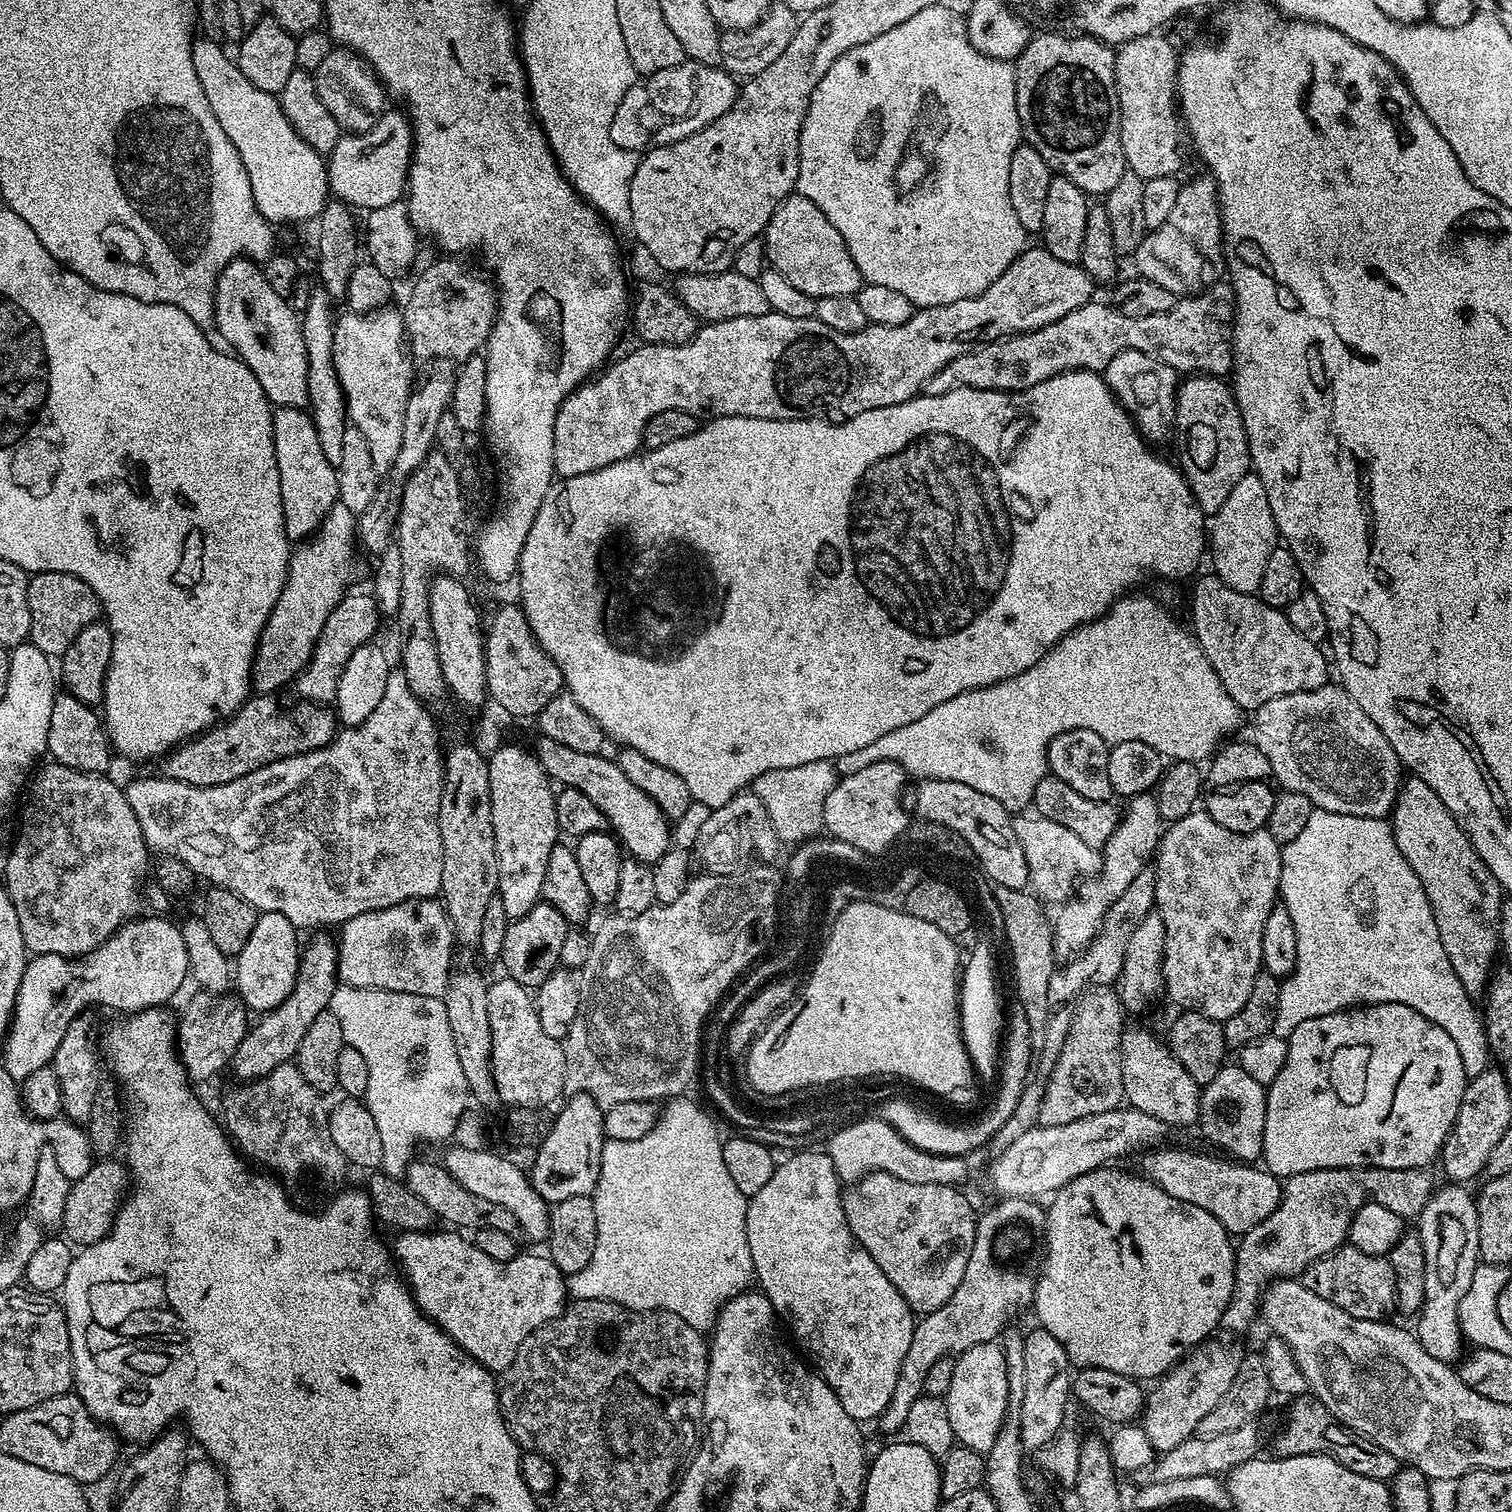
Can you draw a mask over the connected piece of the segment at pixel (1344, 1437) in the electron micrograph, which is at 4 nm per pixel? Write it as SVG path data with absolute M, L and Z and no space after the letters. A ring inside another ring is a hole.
M1311 1394L1300 1395L1291 1401L1288 1417L1276 1436L1277 1457L1282 1456L1329 1456L1338 1461L1346 1470L1354 1470L1354 1474L1362 1474L1366 1478L1374 1478L1390 1482L1396 1477L1402 1465L1390 1450L1382 1450L1378 1442L1370 1442L1365 1436L1344 1427L1322 1406L1322 1402Z

